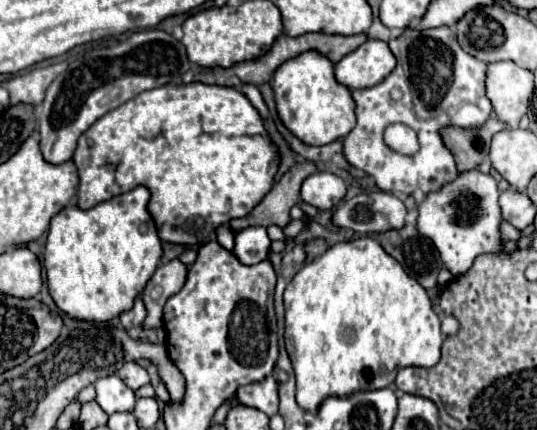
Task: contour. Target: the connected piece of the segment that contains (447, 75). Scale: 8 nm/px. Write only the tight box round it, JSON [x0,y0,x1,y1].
[342,26,492,196]

